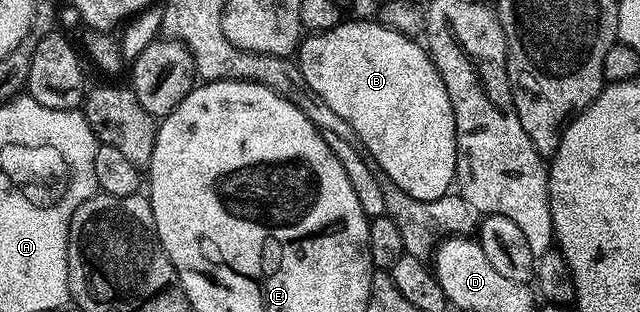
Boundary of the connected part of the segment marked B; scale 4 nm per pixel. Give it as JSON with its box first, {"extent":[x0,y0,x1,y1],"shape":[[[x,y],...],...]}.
{"extent":[297,19,457,200],"shape":[[[344,19],[337,26],[324,28],[314,34],[304,35],[297,49],[297,63],[305,82],[313,86],[313,91],[325,98],[326,104],[335,111],[339,117],[345,118],[353,130],[357,130],[357,141],[362,151],[373,161],[374,167],[396,184],[405,194],[418,200],[436,200],[448,195],[455,184],[455,167],[457,166],[457,134],[455,133],[455,119],[453,106],[449,102],[449,90],[445,90],[445,82],[441,82],[441,74],[431,60],[431,54],[418,39],[397,34],[397,30],[389,30],[384,24],[371,20]]]}

